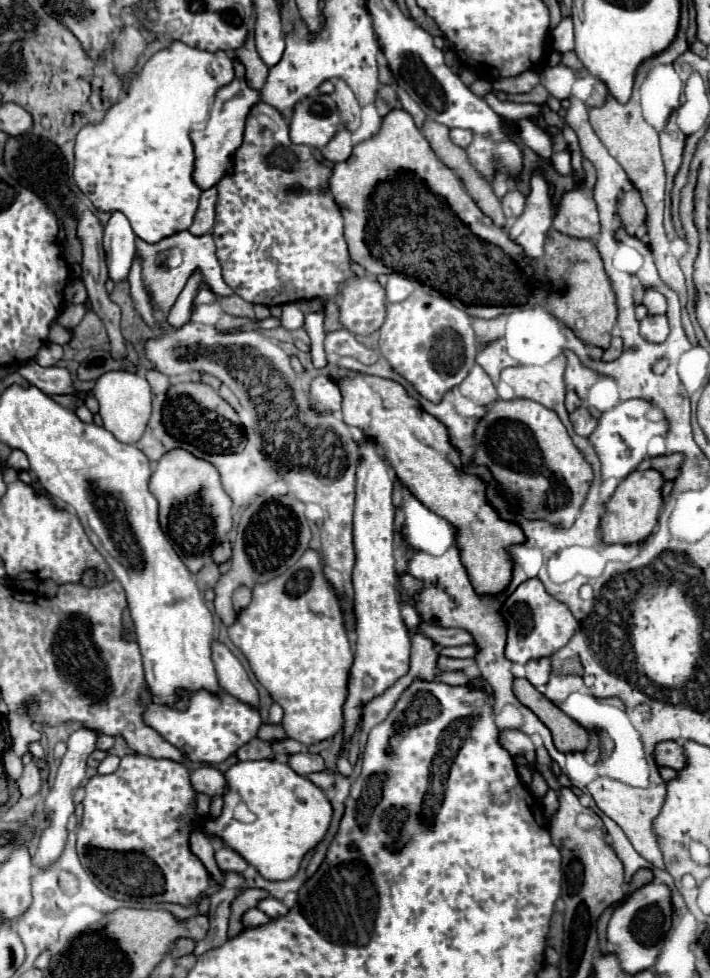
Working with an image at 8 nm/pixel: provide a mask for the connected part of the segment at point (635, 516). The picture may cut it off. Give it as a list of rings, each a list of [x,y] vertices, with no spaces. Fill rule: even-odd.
[[[655,470],[631,472],[617,486],[615,494],[611,496],[611,500],[605,508],[605,514],[601,518],[601,540],[605,544],[641,544],[641,542],[645,542],[657,524],[659,508],[663,504],[661,486],[663,486],[663,478]]]

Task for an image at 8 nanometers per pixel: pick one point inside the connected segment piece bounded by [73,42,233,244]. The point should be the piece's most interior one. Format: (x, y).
(138, 160)

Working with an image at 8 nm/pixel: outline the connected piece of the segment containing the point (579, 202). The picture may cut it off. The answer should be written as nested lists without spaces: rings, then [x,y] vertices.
[[[579,188],[567,192],[561,198],[559,210],[553,220],[553,228],[571,238],[581,238],[581,240],[595,238],[599,234],[597,204],[587,192]]]

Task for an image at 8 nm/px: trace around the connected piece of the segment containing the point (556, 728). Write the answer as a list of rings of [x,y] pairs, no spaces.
[[[517,678],[513,682],[513,692],[517,700],[533,710],[545,726],[549,726],[553,734],[553,744],[561,752],[585,752],[589,744],[589,730],[583,728],[579,722],[563,714],[555,704],[551,704],[543,694],[539,694],[525,678]]]

